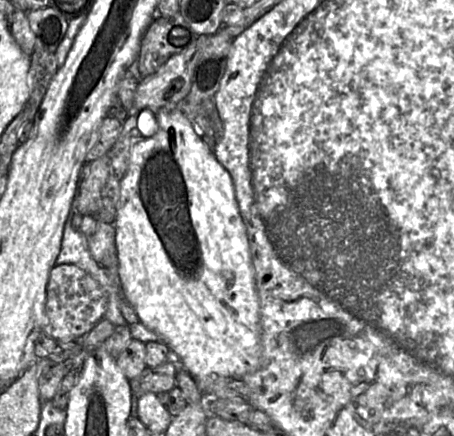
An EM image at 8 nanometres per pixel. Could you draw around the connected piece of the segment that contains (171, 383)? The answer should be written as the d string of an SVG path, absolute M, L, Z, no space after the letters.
M172 358L157 367L146 366L130 381L132 397L139 399L145 393L158 394L170 391L176 386L178 367L178 363Z

